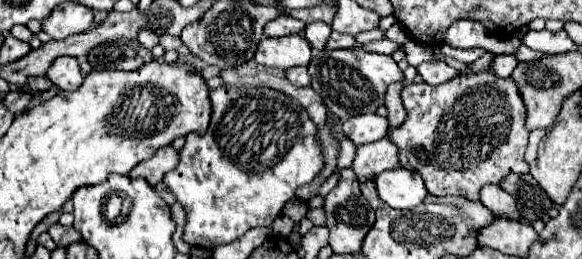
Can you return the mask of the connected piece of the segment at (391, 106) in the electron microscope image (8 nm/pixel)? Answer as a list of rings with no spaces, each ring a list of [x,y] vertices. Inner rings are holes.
[[[398,81],[398,83],[388,85],[388,89],[386,89],[386,103],[384,103],[384,107],[388,111],[390,127],[398,127],[404,121],[404,117],[406,117],[404,105],[400,101],[400,91],[402,91],[404,85],[406,85],[404,81]]]

